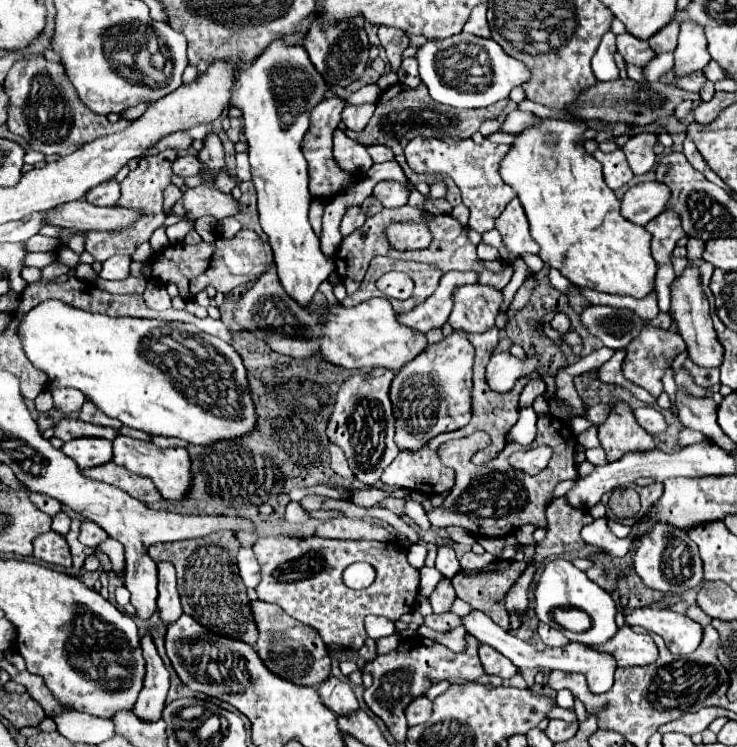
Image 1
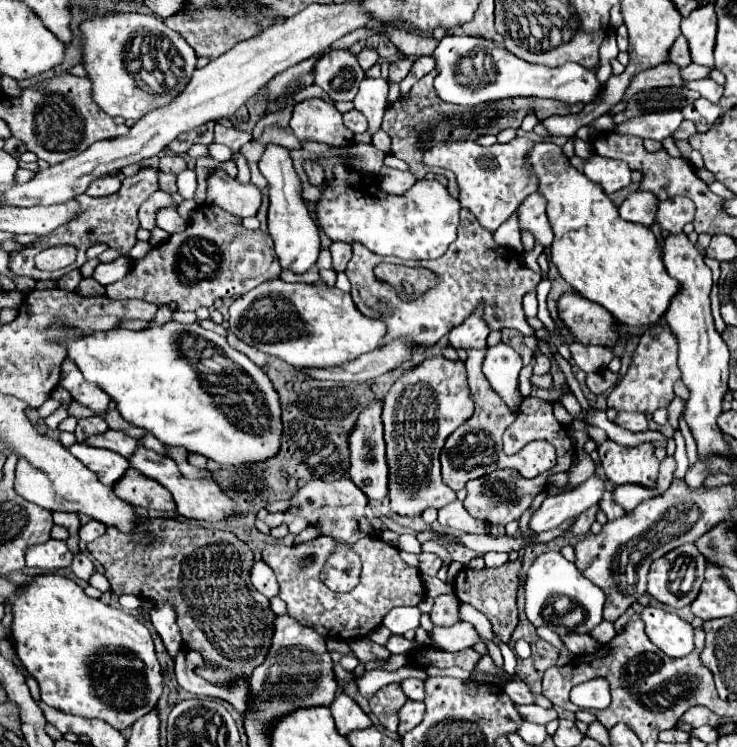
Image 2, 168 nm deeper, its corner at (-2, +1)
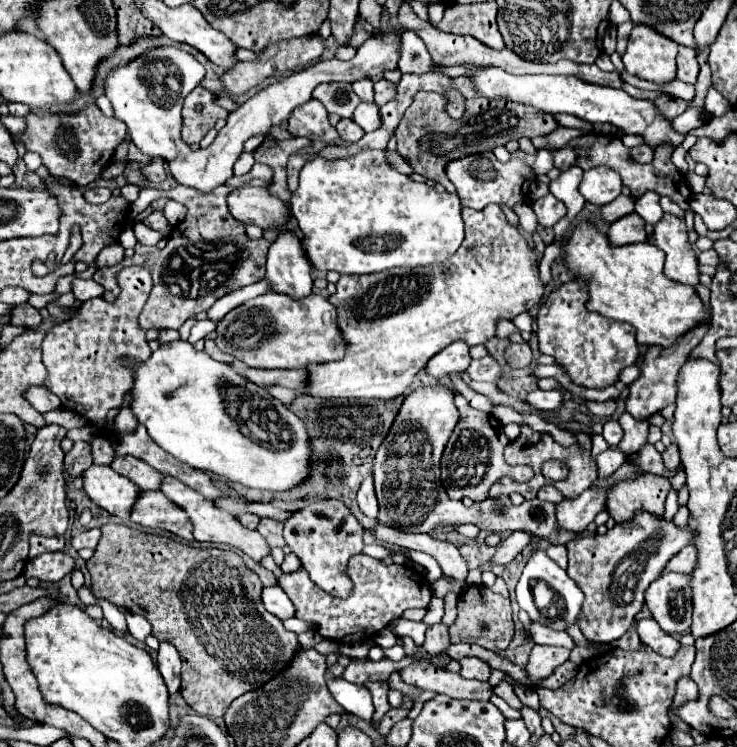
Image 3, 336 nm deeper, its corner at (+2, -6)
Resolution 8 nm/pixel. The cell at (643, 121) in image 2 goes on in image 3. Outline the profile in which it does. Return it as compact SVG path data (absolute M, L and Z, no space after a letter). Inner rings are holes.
M687 108L681 116L673 120L673 128L681 134L689 134L691 130L703 126L705 122L709 122L709 114L705 112L705 108Z

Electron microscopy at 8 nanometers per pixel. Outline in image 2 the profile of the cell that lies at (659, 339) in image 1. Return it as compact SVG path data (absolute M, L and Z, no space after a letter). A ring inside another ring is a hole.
M651 325L639 339L627 375L607 397L607 407L615 411L639 411L653 413L659 407L667 407L675 393L673 383L681 377L677 365L677 339L667 325Z

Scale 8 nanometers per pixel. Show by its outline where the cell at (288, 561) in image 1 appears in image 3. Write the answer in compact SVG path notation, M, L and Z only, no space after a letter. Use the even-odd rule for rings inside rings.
M357 554L349 560L349 568L347 568L347 574L353 582L353 592L347 600L343 598L335 598L335 596L329 596L327 592L323 592L317 584L313 584L309 578L307 578L307 572L299 570L299 572L293 572L293 574L283 574L281 580L279 580L279 586L285 590L285 594L291 598L291 602L295 604L297 608L297 618L299 620L305 620L305 622L313 622L315 624L315 630L327 638L327 640L335 640L335 642L341 642L341 644L355 644L355 642L369 642L381 628L389 626L395 618L399 618L407 608L427 608L429 602L431 602L431 584L429 580L419 574L417 570L413 570L411 566L397 566L397 564L389 564L385 566L383 562L375 560L375 558L369 558L365 554Z

